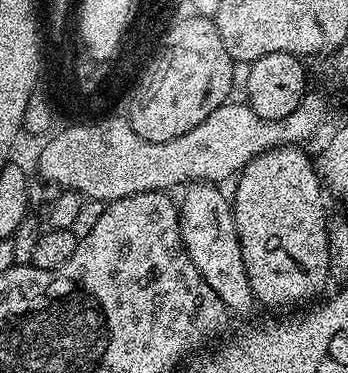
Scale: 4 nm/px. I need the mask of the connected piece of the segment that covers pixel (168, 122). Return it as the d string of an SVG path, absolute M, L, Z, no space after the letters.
M196 18L176 23L167 33L163 53L148 70L139 90L137 108L132 109L136 130L145 138L174 140L202 124L222 103L229 101L234 63L218 36L215 21Z

